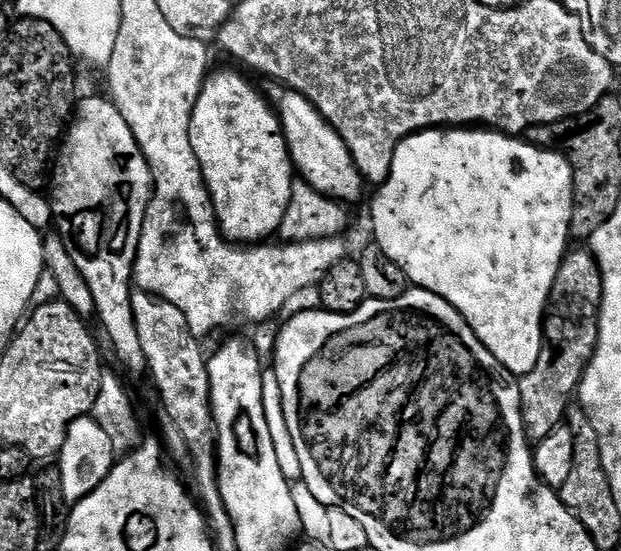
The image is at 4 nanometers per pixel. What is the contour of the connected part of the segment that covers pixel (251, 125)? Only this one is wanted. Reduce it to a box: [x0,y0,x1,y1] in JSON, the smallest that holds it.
[189,68,295,245]

